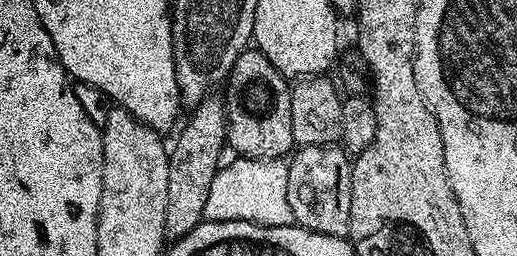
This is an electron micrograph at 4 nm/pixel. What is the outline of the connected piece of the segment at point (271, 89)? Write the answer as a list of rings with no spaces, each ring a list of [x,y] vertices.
[[[256,50],[241,52],[223,88],[229,117],[228,147],[232,151],[234,148],[238,157],[251,160],[288,157],[295,144],[291,130],[292,97],[290,81],[275,71],[263,53]]]

